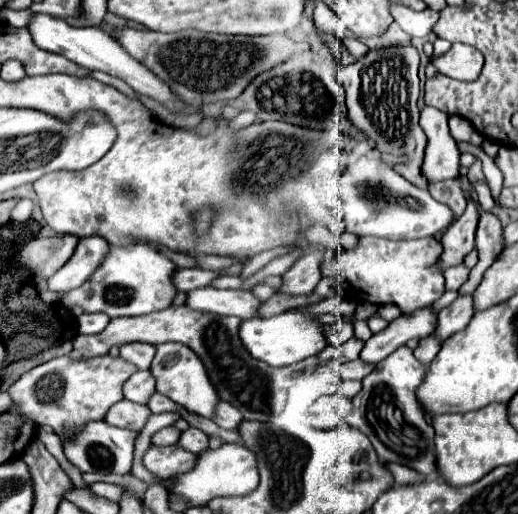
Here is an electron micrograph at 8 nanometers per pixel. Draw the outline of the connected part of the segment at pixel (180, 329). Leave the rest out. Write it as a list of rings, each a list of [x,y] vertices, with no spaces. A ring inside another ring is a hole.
[[[180,305],[176,309],[168,307],[164,311],[156,311],[152,315],[144,317],[118,317],[108,323],[108,327],[98,333],[98,335],[78,335],[74,337],[74,349],[70,351],[70,359],[82,361],[82,359],[94,359],[100,355],[108,355],[108,351],[114,345],[124,345],[124,343],[150,343],[150,345],[160,345],[168,341],[182,341],[188,345],[204,363],[208,377],[212,385],[218,391],[218,397],[222,401],[228,401],[240,409],[244,419],[250,421],[270,421],[276,417],[286,403],[286,393],[288,387],[296,381],[298,373],[316,373],[312,369],[320,369],[320,359],[312,357],[308,361],[302,361],[292,367],[270,367],[264,361],[254,359],[242,345],[238,337],[238,327],[240,327],[238,317],[220,317],[212,313],[200,313],[194,309],[188,309],[186,305]]]

